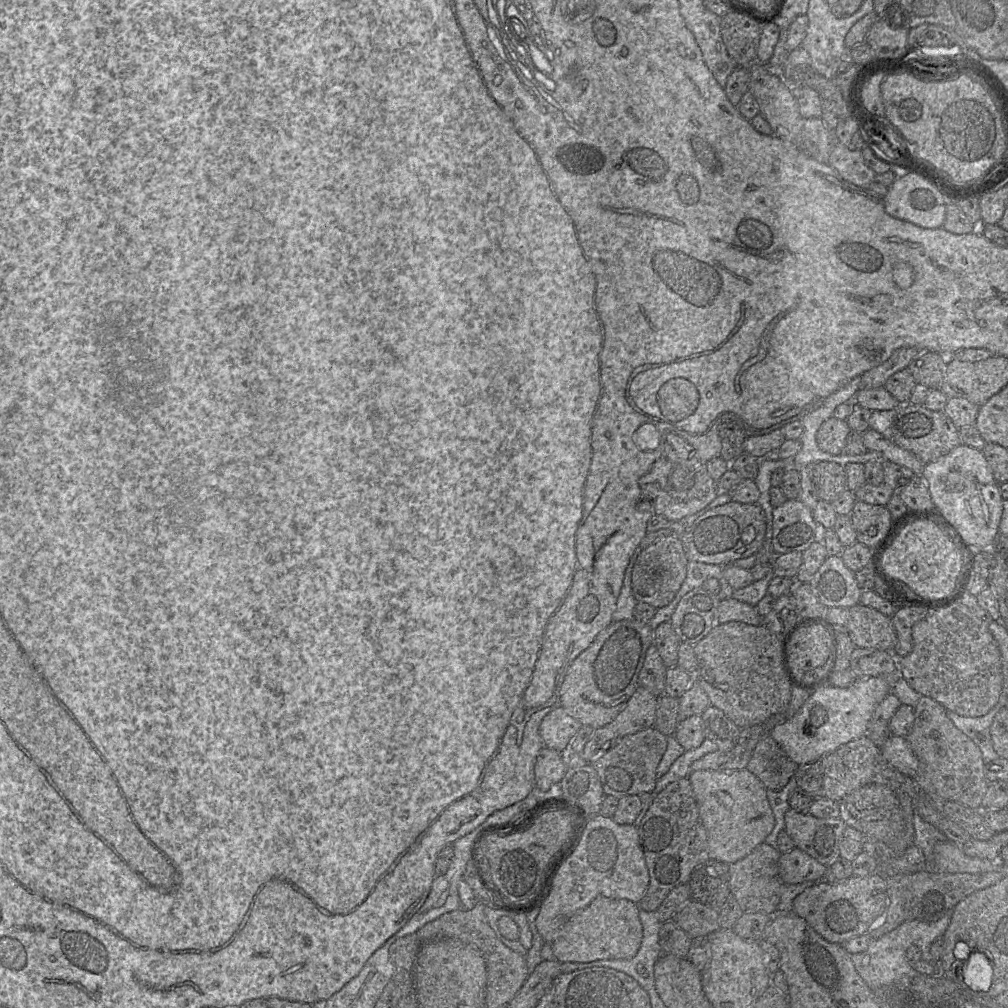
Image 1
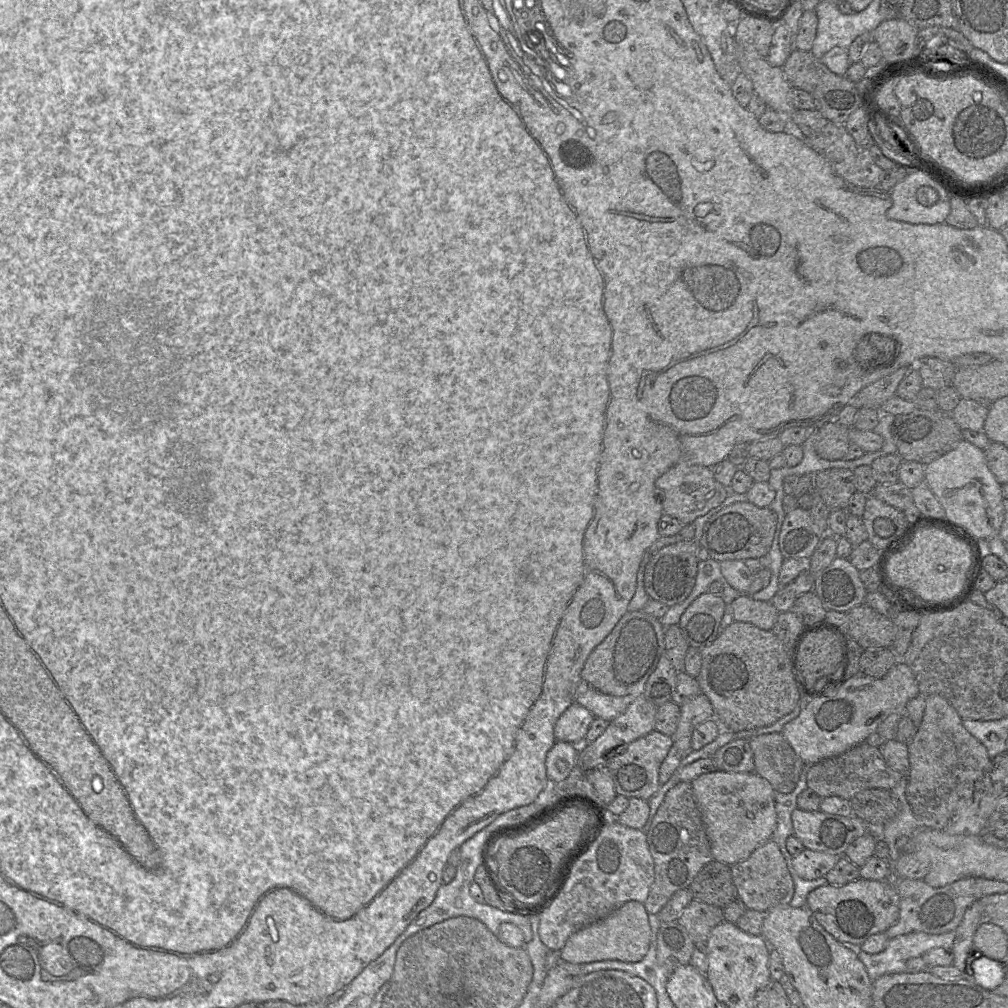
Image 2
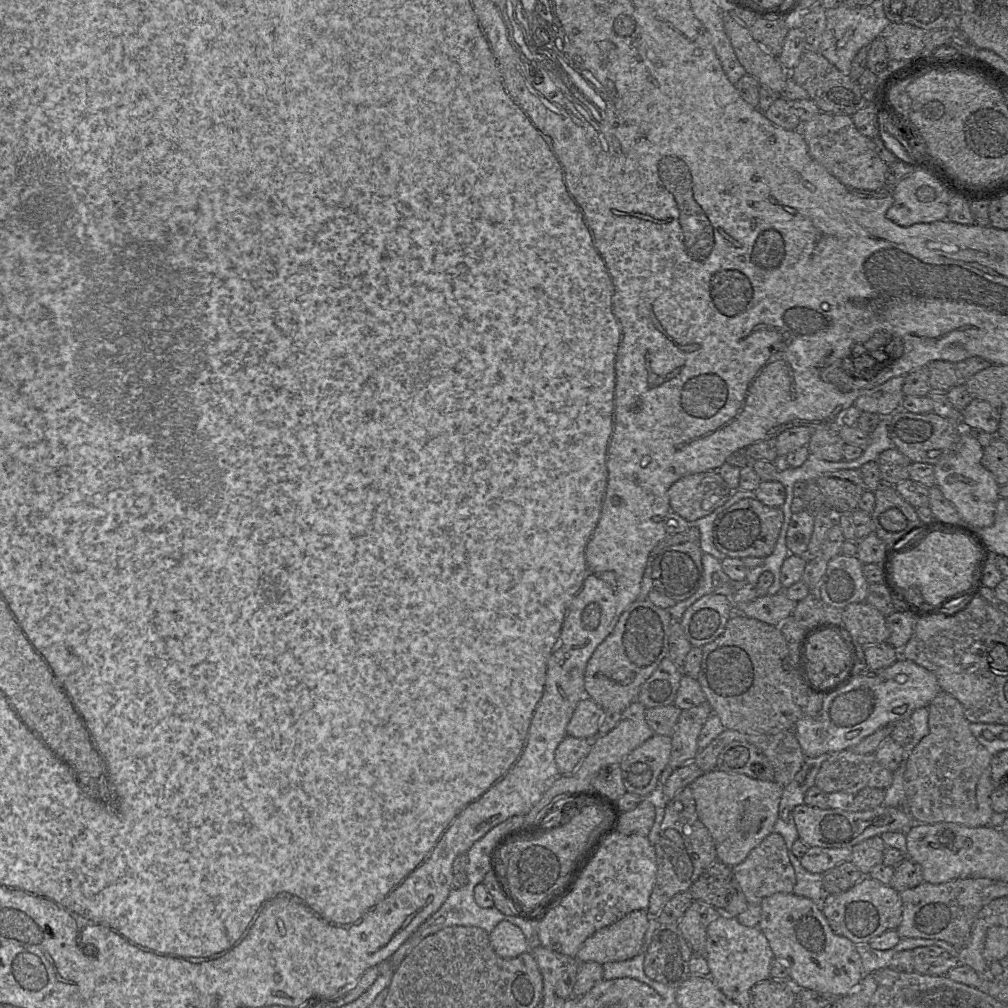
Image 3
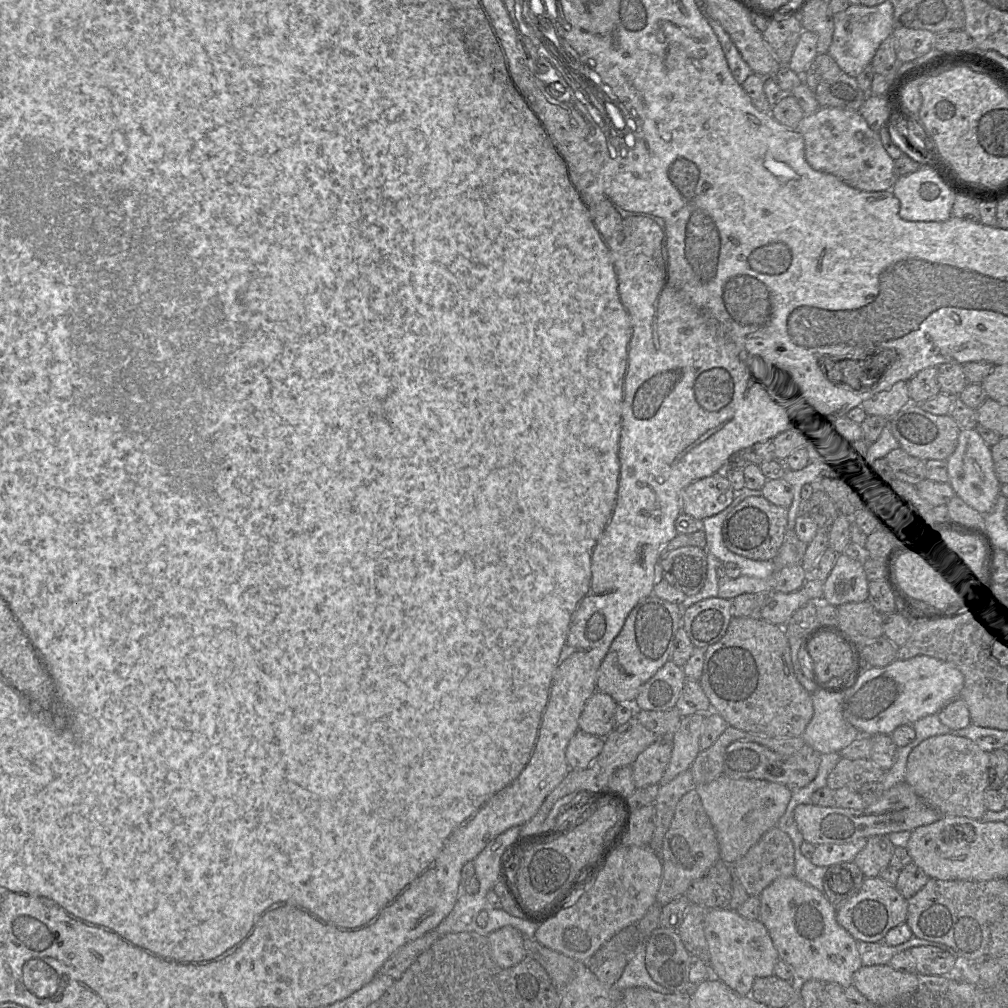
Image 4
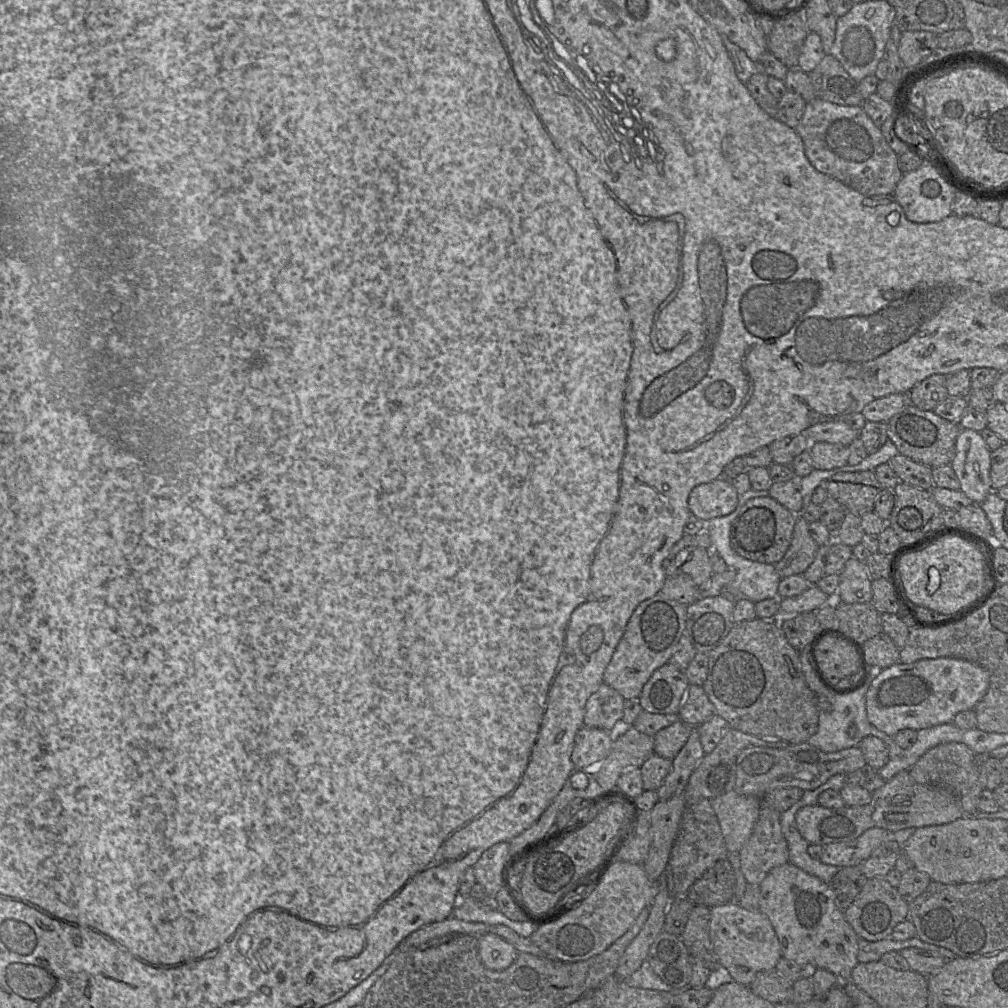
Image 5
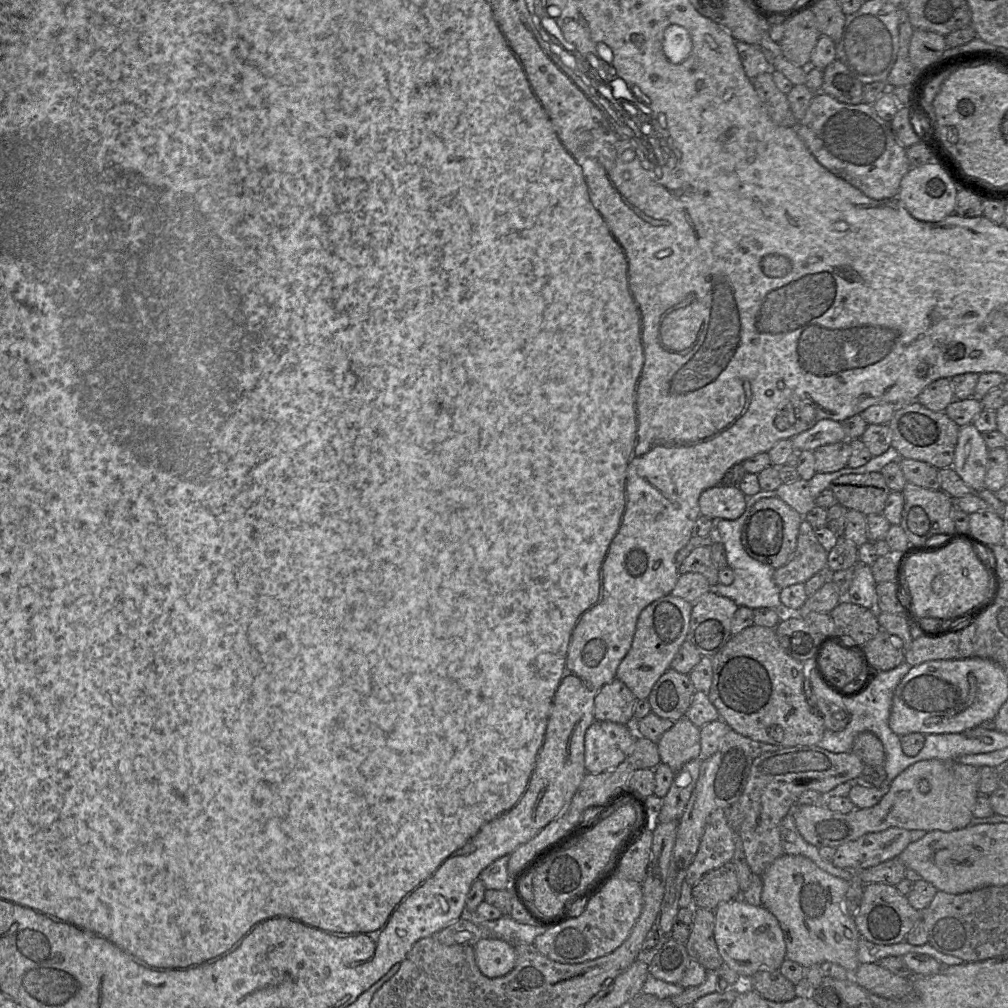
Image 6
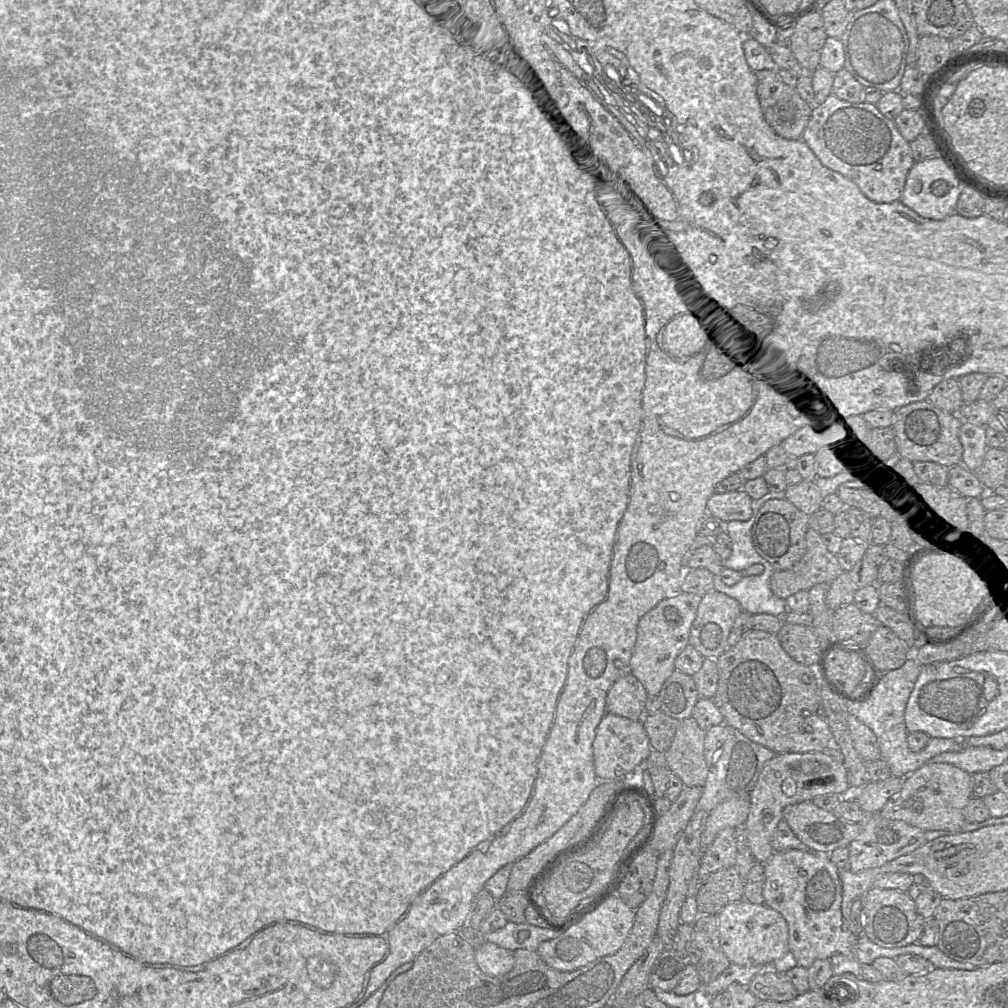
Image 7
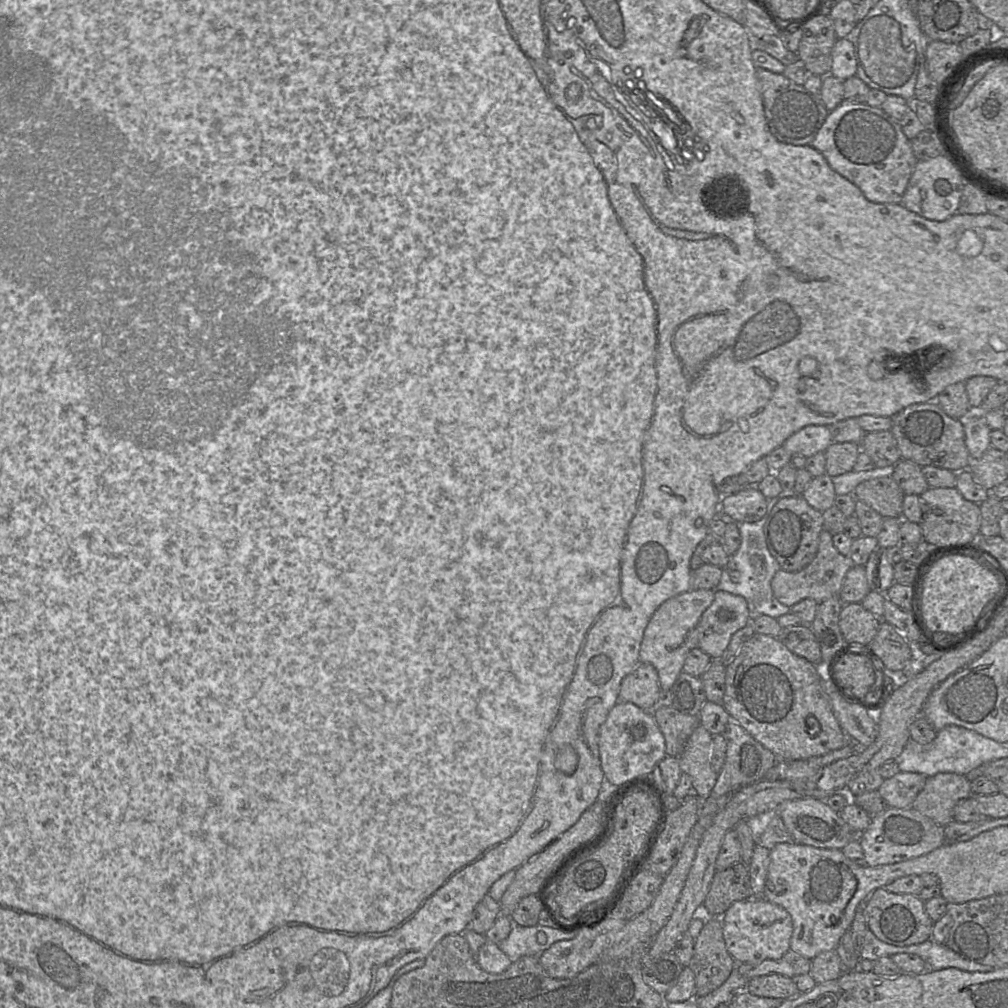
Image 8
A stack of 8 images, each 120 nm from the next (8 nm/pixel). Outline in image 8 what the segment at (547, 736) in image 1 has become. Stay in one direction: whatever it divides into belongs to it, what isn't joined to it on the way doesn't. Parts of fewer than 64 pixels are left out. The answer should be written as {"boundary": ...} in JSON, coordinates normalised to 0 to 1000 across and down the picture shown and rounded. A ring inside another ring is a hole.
{"boundary":[[[635,658],[618,673],[613,695],[625,696],[640,705],[647,705],[651,702],[656,685],[650,662],[644,658]]]}

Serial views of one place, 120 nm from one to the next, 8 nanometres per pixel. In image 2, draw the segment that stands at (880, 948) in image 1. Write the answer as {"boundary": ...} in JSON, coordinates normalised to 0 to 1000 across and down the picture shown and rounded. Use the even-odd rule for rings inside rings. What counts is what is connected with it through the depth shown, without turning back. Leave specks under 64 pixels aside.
{"boundary":[[[947,924],[936,927],[921,927],[918,925],[903,925],[885,932],[882,932],[878,941],[869,946],[862,946],[854,942],[853,938],[835,936],[838,939],[845,942],[856,955],[862,970],[867,973],[875,967],[899,964],[899,954],[903,950],[914,949],[926,940],[944,940],[947,932]]]}

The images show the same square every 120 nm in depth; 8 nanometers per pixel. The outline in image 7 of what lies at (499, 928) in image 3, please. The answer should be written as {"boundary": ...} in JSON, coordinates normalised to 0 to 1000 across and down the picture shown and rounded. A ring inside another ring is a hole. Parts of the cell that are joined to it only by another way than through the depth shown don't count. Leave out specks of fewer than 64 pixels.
{"boundary":[[[484,934],[471,941],[471,953],[480,966],[488,969],[503,966],[511,956],[508,943]]]}

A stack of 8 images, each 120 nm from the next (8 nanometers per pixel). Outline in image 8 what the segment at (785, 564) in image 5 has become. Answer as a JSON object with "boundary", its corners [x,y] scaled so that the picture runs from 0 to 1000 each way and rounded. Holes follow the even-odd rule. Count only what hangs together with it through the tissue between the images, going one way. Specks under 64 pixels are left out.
{"boundary":[[[819,526],[813,529],[813,544],[808,555],[791,567],[772,565],[765,576],[765,583],[770,594],[785,602],[793,596],[805,593],[810,597],[816,597],[825,592],[831,592],[838,571],[847,561],[842,552],[834,550],[826,540],[826,531]]]}

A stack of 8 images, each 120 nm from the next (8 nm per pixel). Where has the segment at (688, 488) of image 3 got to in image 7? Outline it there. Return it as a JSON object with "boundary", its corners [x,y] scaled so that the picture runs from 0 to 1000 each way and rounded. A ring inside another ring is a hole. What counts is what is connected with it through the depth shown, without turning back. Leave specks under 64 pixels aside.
{"boundary":[[[736,486],[709,488],[701,497],[701,510],[717,519],[741,517],[747,512],[746,494]]]}

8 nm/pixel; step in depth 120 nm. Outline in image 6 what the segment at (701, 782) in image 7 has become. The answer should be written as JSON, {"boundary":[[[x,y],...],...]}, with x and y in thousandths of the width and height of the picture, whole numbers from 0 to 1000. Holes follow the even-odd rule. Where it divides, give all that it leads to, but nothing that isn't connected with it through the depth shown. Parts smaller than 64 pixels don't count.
{"boundary":[[[678,711],[656,730],[652,741],[656,756],[671,766],[682,756],[695,752],[694,722]]]}

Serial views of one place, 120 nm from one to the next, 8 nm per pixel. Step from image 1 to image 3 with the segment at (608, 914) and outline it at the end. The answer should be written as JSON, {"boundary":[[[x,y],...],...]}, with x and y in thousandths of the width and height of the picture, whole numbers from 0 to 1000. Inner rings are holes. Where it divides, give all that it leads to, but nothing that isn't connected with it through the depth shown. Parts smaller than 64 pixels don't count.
{"boundary":[[[630,903],[614,914],[593,923],[582,931],[571,950],[577,954],[620,953],[633,947],[643,921],[644,908],[640,903]]]}

